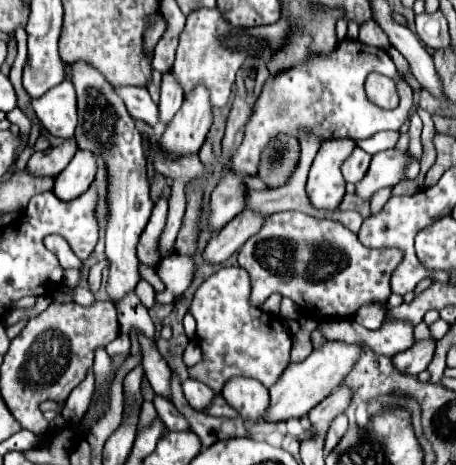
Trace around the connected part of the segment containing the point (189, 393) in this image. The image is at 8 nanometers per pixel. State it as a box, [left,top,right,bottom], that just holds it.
[182,379,218,411]

